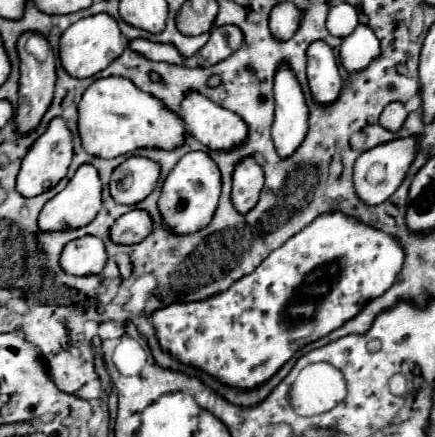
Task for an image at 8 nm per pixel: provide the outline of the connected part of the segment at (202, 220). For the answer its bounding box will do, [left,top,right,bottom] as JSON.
[158,150,220,234]

